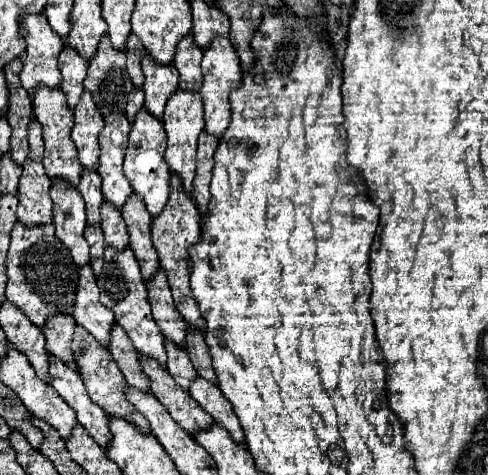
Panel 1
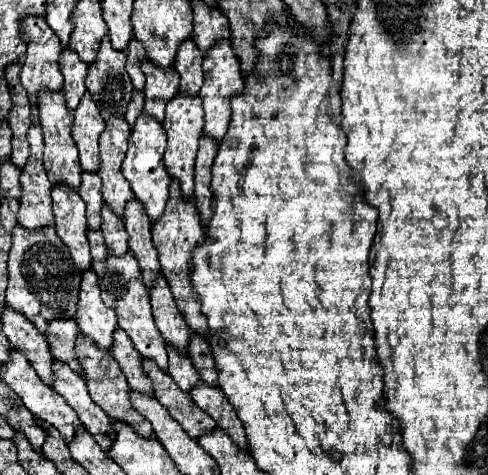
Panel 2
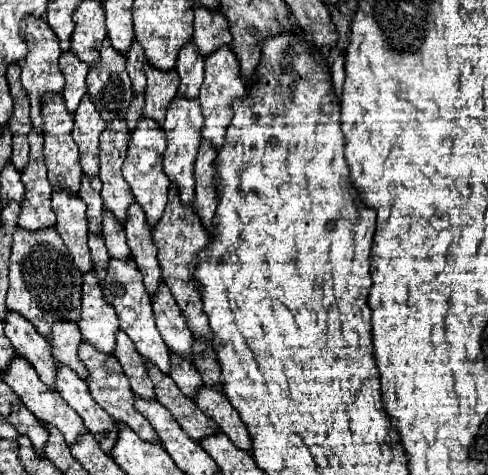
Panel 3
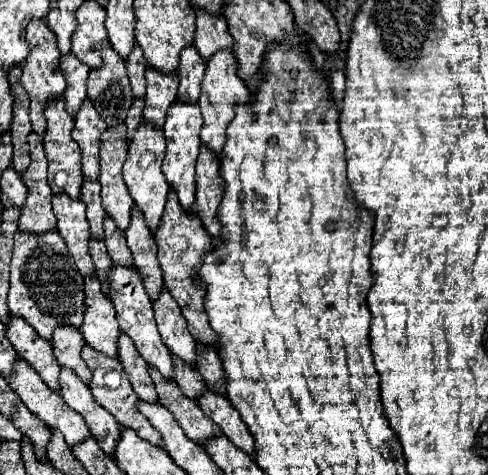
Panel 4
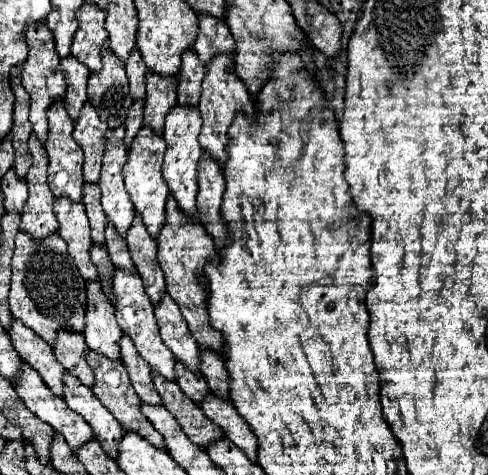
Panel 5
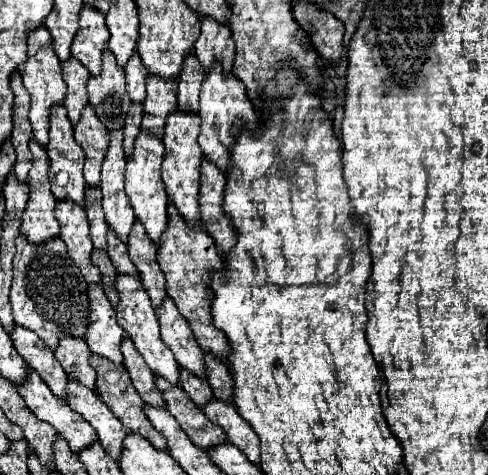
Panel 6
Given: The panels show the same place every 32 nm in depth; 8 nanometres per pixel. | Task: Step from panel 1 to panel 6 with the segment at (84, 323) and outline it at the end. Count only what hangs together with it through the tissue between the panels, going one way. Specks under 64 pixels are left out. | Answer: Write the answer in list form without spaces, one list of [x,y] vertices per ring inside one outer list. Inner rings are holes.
[[[98,284],[88,288],[90,298],[90,316],[88,316],[88,336],[86,342],[90,350],[98,356],[112,360],[114,364],[122,364],[120,344],[124,338],[124,330],[116,320],[116,312],[110,306],[104,290]]]

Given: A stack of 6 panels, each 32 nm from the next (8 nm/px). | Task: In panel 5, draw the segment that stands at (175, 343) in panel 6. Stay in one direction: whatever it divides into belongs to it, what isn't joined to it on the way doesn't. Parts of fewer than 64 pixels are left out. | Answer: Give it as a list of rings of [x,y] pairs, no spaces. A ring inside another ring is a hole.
[[[164,294],[160,304],[154,308],[154,314],[158,320],[160,336],[164,344],[172,350],[176,360],[182,362],[188,370],[200,374],[200,348],[194,336],[190,334],[176,302],[168,294]]]

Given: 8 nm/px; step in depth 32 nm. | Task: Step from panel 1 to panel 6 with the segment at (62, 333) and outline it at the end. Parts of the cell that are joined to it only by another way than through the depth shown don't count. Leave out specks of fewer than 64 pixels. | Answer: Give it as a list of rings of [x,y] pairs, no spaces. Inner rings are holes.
[[[62,336],[60,346],[54,354],[70,378],[78,380],[80,384],[88,386],[90,390],[96,390],[96,370],[90,364],[92,350],[88,348],[88,344],[82,338]]]

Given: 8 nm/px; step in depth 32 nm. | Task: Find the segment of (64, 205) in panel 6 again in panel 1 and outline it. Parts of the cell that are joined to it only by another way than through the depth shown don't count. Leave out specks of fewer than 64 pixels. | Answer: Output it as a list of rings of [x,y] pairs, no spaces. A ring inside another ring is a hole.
[[[64,180],[52,184],[50,196],[52,196],[52,202],[54,202],[56,236],[70,250],[76,266],[90,264],[88,242],[84,238],[86,208],[84,208],[82,196],[78,194],[76,188],[72,188]]]

